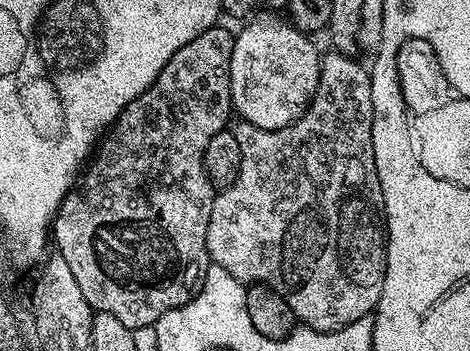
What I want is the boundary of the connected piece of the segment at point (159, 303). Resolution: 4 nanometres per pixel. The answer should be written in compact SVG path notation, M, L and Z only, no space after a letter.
M218 24L195 36L191 44L183 44L179 52L167 60L156 80L127 104L53 217L51 235L57 241L56 253L67 260L67 268L71 268L89 305L94 311L115 316L115 320L127 324L131 331L154 325L163 312L187 304L206 266L210 265L207 228L215 187L207 176L205 153L211 136L226 129L233 110L231 52L234 37L232 29L229 31L224 24Z

